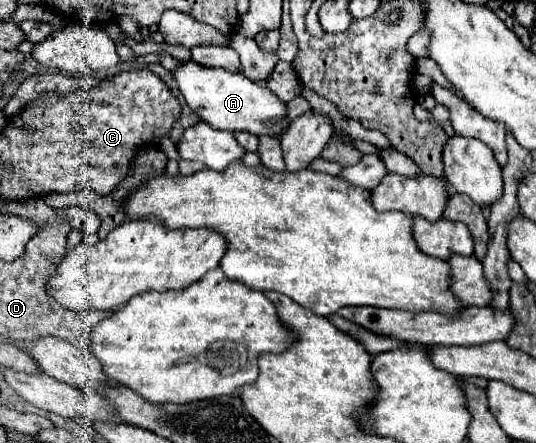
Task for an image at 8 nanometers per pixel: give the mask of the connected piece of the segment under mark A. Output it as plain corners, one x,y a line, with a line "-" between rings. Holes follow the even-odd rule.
184,62
172,70
180,92
184,94
188,106
210,126
228,132
250,132
254,136
274,136
280,138
288,126
286,102
282,102
268,86
260,86
246,80
242,72
226,72
222,68
206,68
196,62
-
286,118
286,120
284,120

